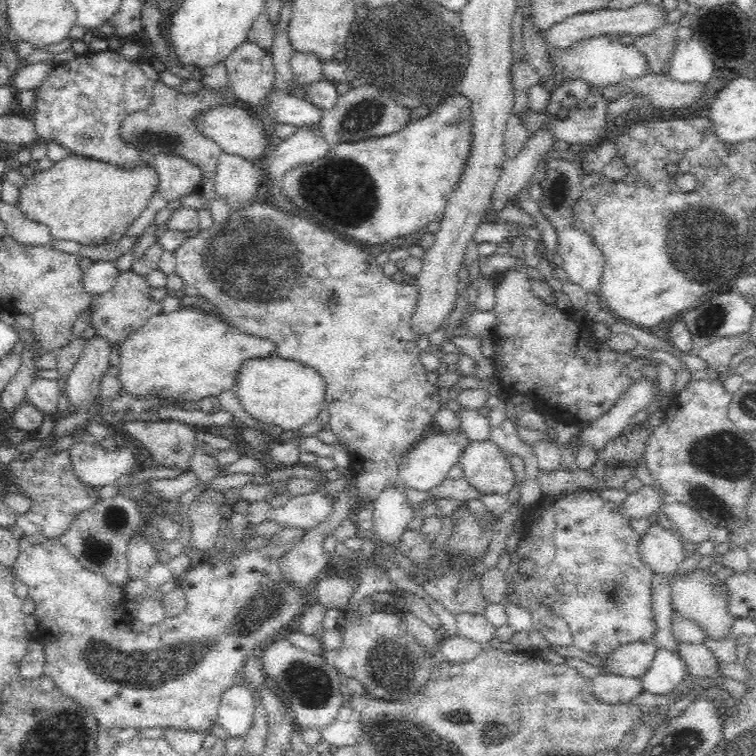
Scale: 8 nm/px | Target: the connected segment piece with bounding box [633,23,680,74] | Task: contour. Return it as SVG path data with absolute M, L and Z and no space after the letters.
M666 23L651 33L635 37L633 45L644 56L650 73L663 74L674 47L680 42L676 35L679 28L678 23Z

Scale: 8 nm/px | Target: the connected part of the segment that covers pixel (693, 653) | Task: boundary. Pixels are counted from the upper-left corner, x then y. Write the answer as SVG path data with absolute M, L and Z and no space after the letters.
M678 642L676 648L679 655L687 662L687 670L694 677L718 679L724 677L720 673L719 663L704 643Z

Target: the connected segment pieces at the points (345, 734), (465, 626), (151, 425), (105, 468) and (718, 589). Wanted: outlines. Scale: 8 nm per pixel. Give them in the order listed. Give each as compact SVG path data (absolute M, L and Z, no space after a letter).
M342 705L338 711L338 716L326 724L322 730L322 742L331 744L330 746L348 746L363 737L362 726L358 714L352 711L347 705Z
M460 611L455 614L454 620L456 620L456 630L460 637L479 644L493 643L494 633L497 628L488 621L483 612L470 613Z
M131 420L120 425L150 452L156 465L188 470L198 446L192 426L178 420Z
M79 439L68 448L68 453L70 453L69 459L74 476L77 476L81 483L91 488L100 489L102 486L112 485L124 474L134 473L141 467L130 448L120 448L118 446L115 450L110 451L102 448L102 446L98 447Z
M696 569L692 572L680 575L670 586L670 599L672 599L672 610L678 609L684 617L696 619L709 639L722 640L733 637L731 627L736 617L728 614L727 600L725 600L725 586L714 575L714 569Z

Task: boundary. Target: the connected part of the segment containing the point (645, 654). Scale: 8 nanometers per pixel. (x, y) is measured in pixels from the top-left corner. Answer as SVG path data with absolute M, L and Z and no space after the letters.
M654 640L622 645L610 657L604 659L602 672L629 678L643 678L653 664L658 650Z

